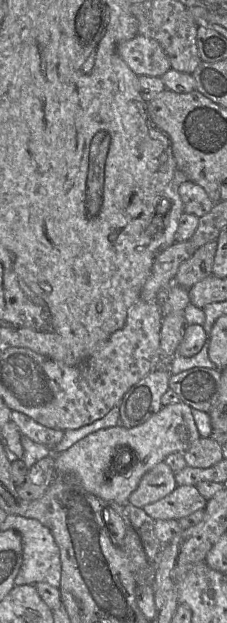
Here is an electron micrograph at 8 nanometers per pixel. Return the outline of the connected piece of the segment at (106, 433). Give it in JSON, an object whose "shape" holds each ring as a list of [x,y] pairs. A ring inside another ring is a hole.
{"shape":[[[179,401],[167,406],[141,425],[126,428],[122,425],[100,429],[82,438],[69,449],[55,455],[55,475],[73,474],[89,493],[107,502],[128,503],[142,477],[172,453],[183,454],[201,438],[192,408]],[[124,451],[131,454],[129,466],[119,466],[125,459]]]}

